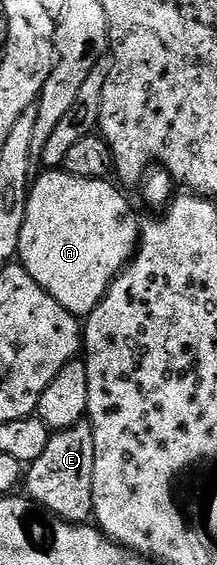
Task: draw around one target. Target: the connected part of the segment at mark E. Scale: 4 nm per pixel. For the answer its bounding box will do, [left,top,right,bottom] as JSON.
[23,422,95,524]

